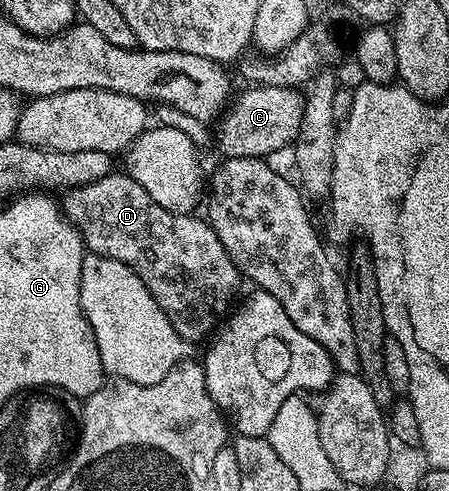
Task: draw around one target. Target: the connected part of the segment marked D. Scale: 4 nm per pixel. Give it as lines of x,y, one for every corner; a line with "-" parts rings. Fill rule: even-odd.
113,173
107,175
104,178
100,178
96,182
89,183
82,187
73,187
65,192
66,199
62,201
62,209
65,213
65,218
75,224
79,228
80,233
84,239
85,248
91,253
100,256
106,256
110,259
118,260
122,264
126,264
135,274
137,278
142,280
146,285
149,293
154,297
159,307
167,315
167,319
172,323
172,328
175,329
176,334
185,339
185,342
192,343
192,341
198,341
209,335
217,328
217,325
221,322
221,319
229,312
231,308
231,301
234,295
238,291
240,283
242,284
242,276
239,270
235,267
233,261
231,261
227,249
222,245
222,241
217,236
217,233
210,226
209,222
206,222
203,218
198,219
195,214
174,214
164,207
160,207
151,195
144,189
140,182
135,181
126,173

